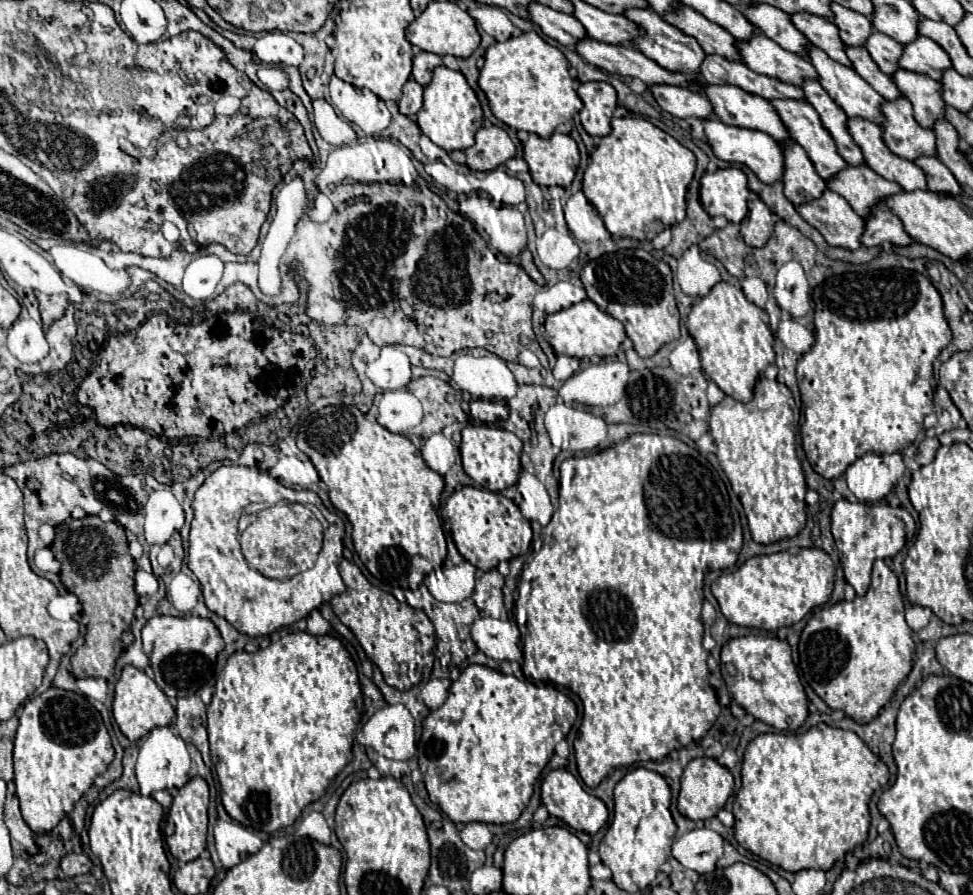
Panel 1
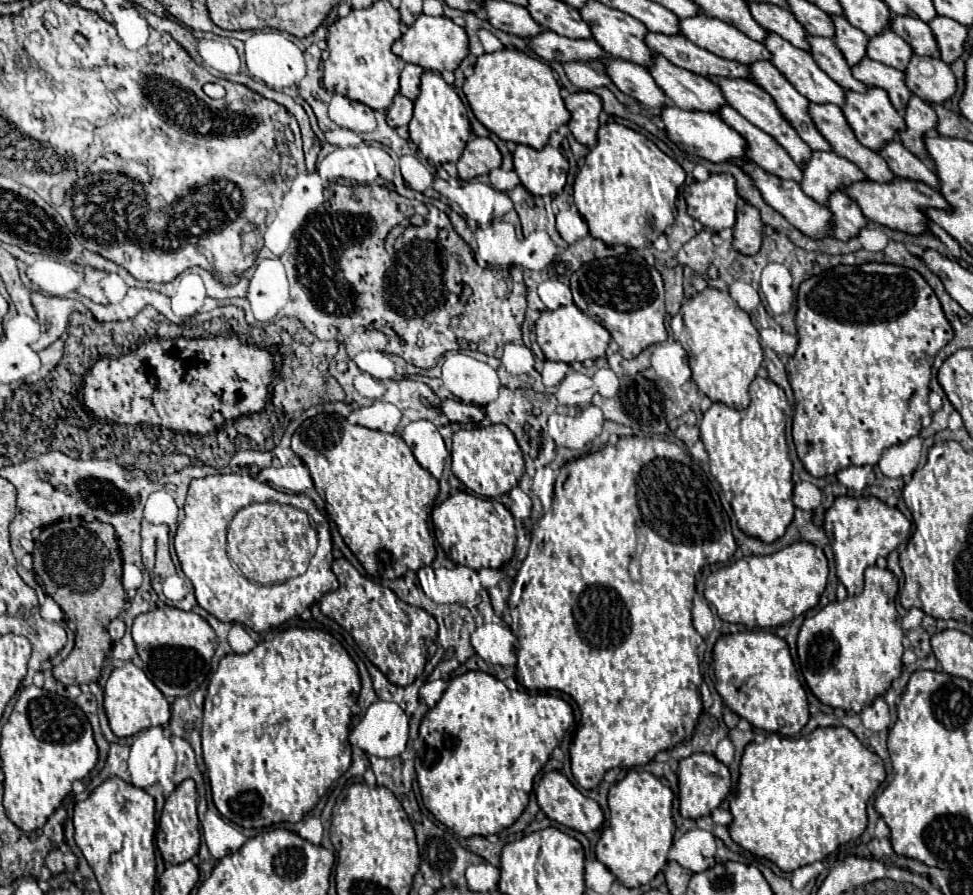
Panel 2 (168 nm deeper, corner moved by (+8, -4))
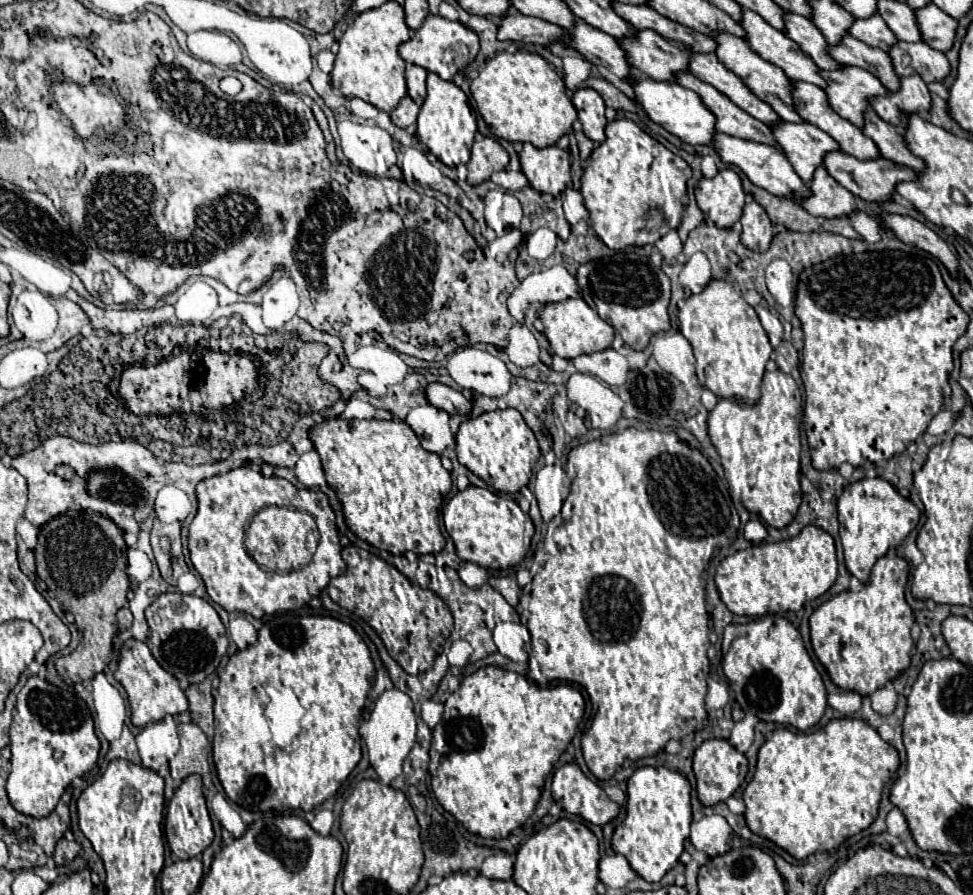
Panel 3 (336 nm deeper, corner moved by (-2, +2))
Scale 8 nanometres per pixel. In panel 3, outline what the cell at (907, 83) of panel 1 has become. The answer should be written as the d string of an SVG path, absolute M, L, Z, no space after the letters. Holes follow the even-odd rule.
M845 34L835 46L829 46L829 56L843 66L857 66L871 72L891 92L899 90L899 76L893 72L891 60L881 48L867 46L865 42Z

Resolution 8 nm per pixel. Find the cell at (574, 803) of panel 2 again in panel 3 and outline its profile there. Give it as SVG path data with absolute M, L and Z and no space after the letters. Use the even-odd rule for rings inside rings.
M575 762L555 770L551 790L555 802L563 810L591 824L603 826L619 814L619 804L615 804L599 784L589 780Z

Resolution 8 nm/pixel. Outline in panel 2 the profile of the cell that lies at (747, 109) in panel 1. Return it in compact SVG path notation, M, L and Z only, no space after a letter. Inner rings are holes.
M659 54L649 72L667 98L679 108L687 108L689 112L719 114L719 108L727 106L723 104L723 96L719 96L719 88L715 88L711 80L683 70Z

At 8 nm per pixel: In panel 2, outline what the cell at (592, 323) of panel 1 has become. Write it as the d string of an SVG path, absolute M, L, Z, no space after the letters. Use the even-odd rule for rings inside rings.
M575 304L563 306L559 310L543 310L539 320L535 322L535 338L547 360L557 360L567 364L575 360L583 362L587 358L591 360L603 358L611 342L611 334L607 332L607 328L603 328L593 318L589 318L585 312L581 312Z

